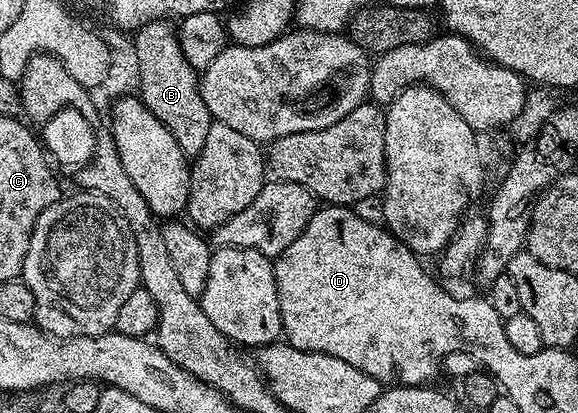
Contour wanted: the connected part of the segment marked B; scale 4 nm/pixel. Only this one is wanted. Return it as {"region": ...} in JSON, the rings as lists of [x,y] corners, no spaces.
{"region":[[[162,21],[148,23],[132,36],[136,56],[139,57],[139,98],[163,125],[179,141],[179,149],[183,149],[186,157],[196,157],[207,142],[207,132],[214,123],[207,105],[201,96],[199,73],[183,57],[181,42],[177,39],[177,31],[172,22]]]}

